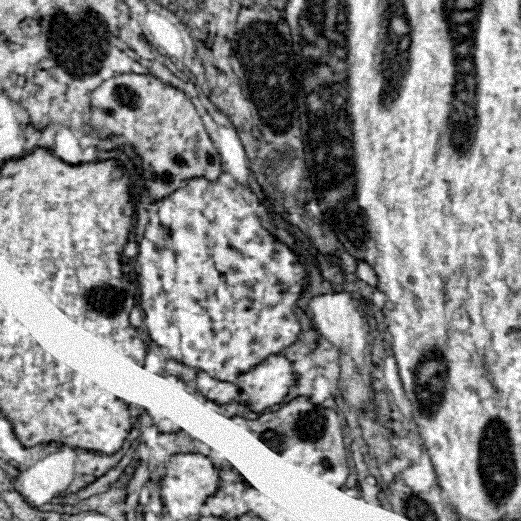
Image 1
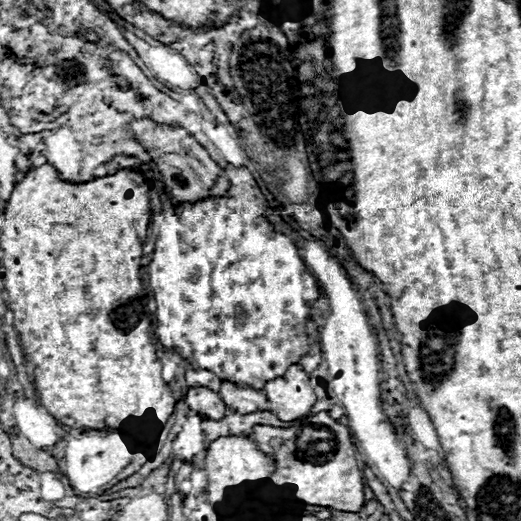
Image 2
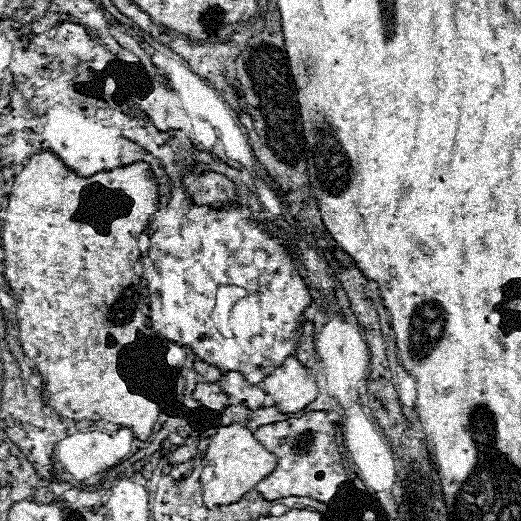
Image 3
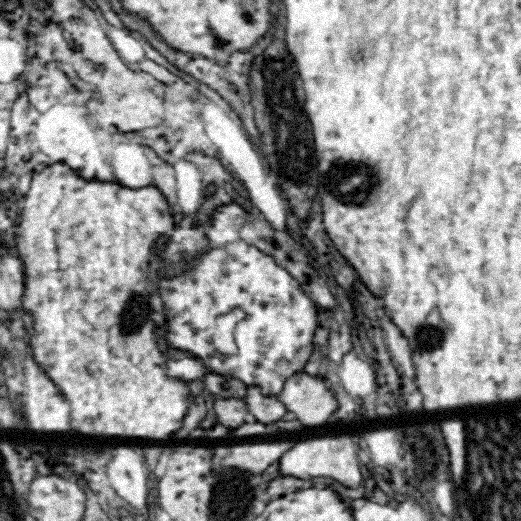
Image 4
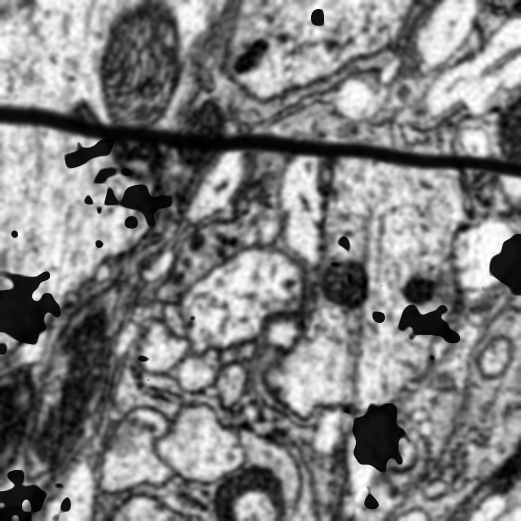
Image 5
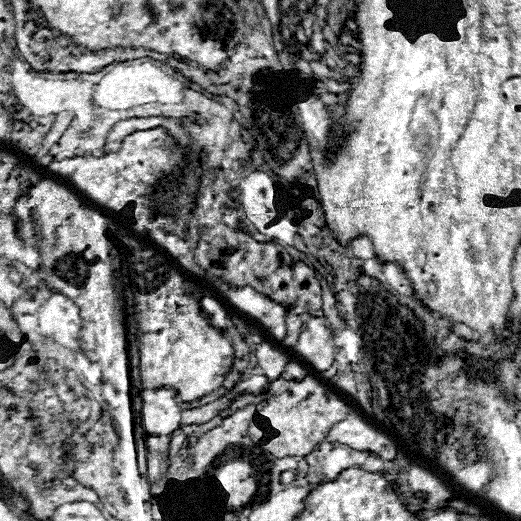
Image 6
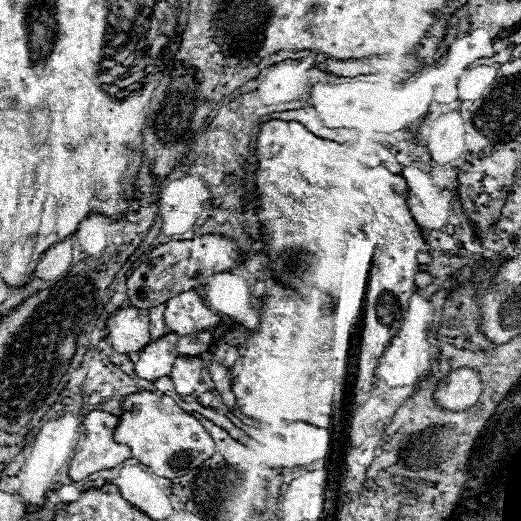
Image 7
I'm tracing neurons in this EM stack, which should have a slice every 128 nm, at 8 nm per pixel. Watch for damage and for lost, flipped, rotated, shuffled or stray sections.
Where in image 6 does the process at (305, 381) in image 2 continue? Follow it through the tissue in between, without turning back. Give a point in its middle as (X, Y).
(314, 351)

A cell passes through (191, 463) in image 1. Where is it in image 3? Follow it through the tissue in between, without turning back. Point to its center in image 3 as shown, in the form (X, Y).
(234, 461)

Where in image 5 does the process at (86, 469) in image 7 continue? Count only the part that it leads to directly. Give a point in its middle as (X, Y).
(129, 458)

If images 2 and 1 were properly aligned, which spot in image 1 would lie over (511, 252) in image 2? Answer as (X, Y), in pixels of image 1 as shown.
(506, 254)

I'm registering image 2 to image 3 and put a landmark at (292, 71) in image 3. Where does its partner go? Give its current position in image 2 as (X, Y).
(295, 70)

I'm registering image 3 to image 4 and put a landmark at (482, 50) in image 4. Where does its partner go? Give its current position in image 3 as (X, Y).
(482, 40)

